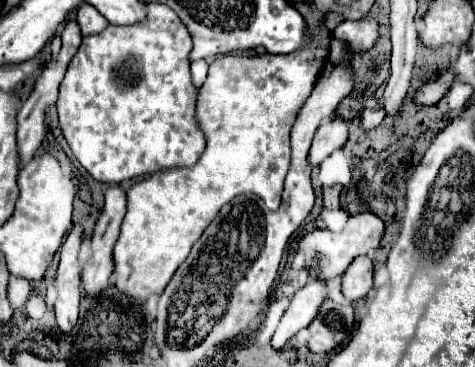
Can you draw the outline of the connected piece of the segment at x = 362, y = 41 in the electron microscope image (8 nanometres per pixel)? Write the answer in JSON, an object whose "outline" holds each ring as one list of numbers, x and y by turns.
{"outline":[[372,17,362,21,344,21,334,29,334,37,344,41,352,55,362,55,378,41,378,21]]}

